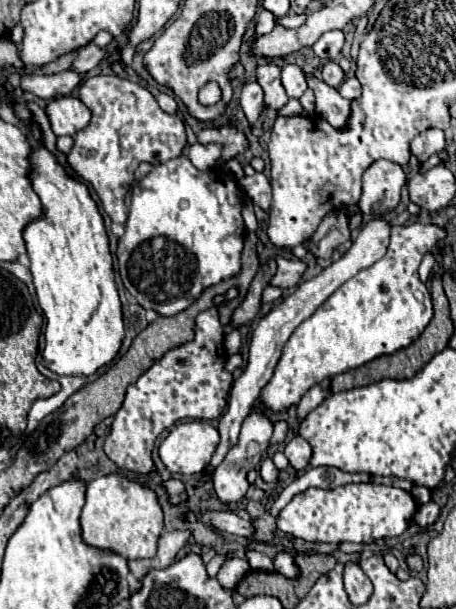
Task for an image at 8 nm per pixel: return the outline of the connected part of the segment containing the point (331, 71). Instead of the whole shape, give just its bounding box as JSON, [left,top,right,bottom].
[321,61,345,87]

